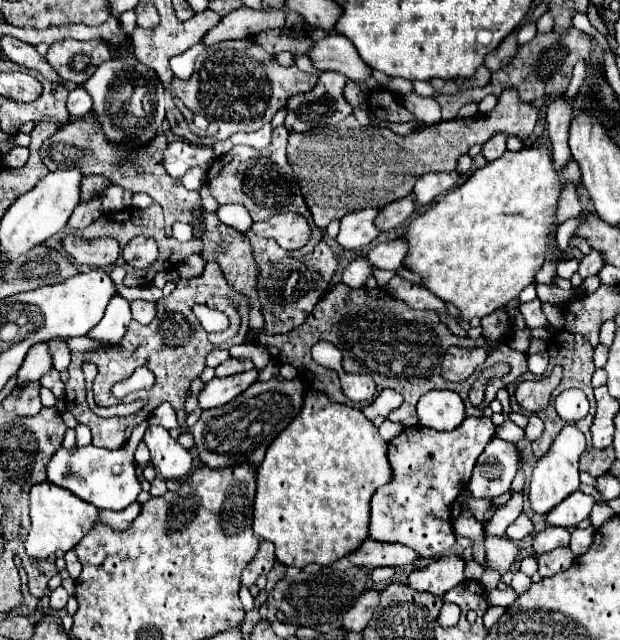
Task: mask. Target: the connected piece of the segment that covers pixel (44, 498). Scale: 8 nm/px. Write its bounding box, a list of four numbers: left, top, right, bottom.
[26,481,100,557]

